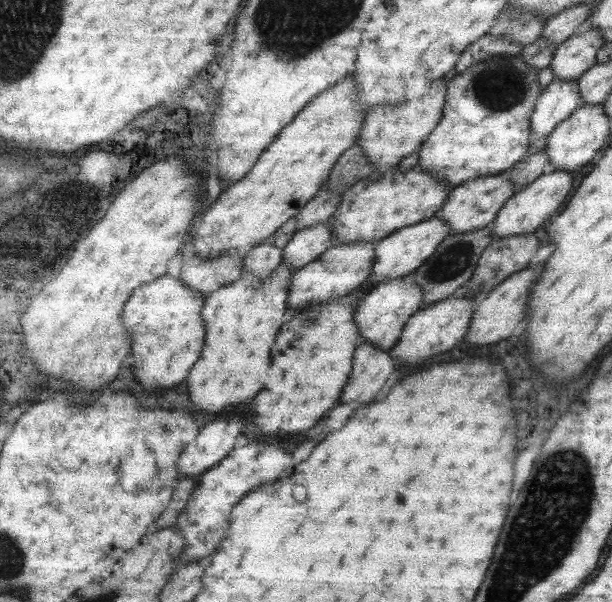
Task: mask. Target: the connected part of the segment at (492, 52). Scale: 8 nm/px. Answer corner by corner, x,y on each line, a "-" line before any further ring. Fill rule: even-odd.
488,33
488,36
482,36
480,40
476,40
474,44
470,44
462,52
458,62
454,65
454,76
462,74
464,70
468,70
470,66
474,66
478,62
484,62
484,60
490,60
490,58
496,58
496,56
507,58
520,55
522,48
522,44
518,46
516,42
510,42
506,38
496,38
496,36
490,38
490,34

